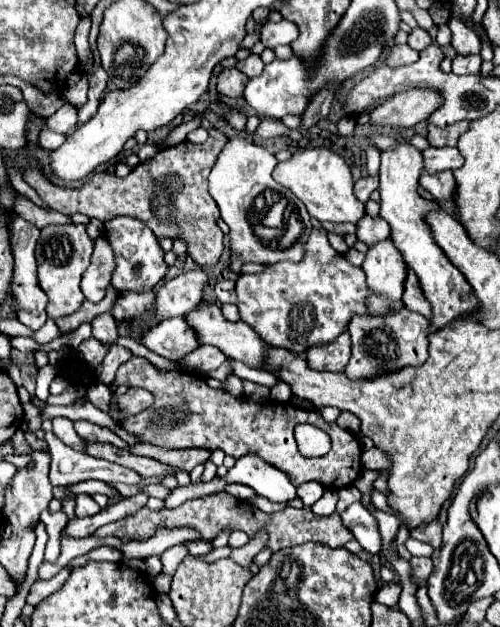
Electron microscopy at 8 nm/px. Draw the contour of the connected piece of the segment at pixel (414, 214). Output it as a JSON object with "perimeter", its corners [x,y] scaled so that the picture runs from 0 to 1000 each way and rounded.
{"perimeter":[[[804,226],[784,242],[764,242],[764,265],[760,265],[760,344],[780,357],[784,386],[808,408],[808,418],[832,434],[840,447],[840,459],[848,475],[864,488],[860,520],[868,526],[888,523],[912,504],[936,501],[956,488],[956,475],[948,472],[944,456],[924,440],[924,434],[904,424],[880,392],[868,386],[856,357],[848,354],[848,338],[872,332],[868,319],[848,319],[836,313],[836,284],[844,278],[844,246],[824,230]]]}

